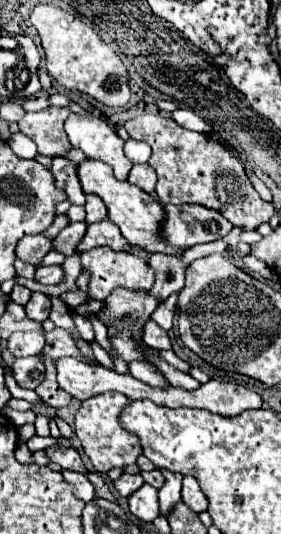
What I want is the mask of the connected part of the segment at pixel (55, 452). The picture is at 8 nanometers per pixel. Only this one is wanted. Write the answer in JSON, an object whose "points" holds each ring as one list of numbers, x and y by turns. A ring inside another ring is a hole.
{"points":[[49,447,49,449,45,449,45,453,47,453,47,457,49,457,51,463,61,465,63,469,73,469,73,471,79,471,79,473,87,471,87,467,81,461,81,455,73,447,67,447,67,449]]}

